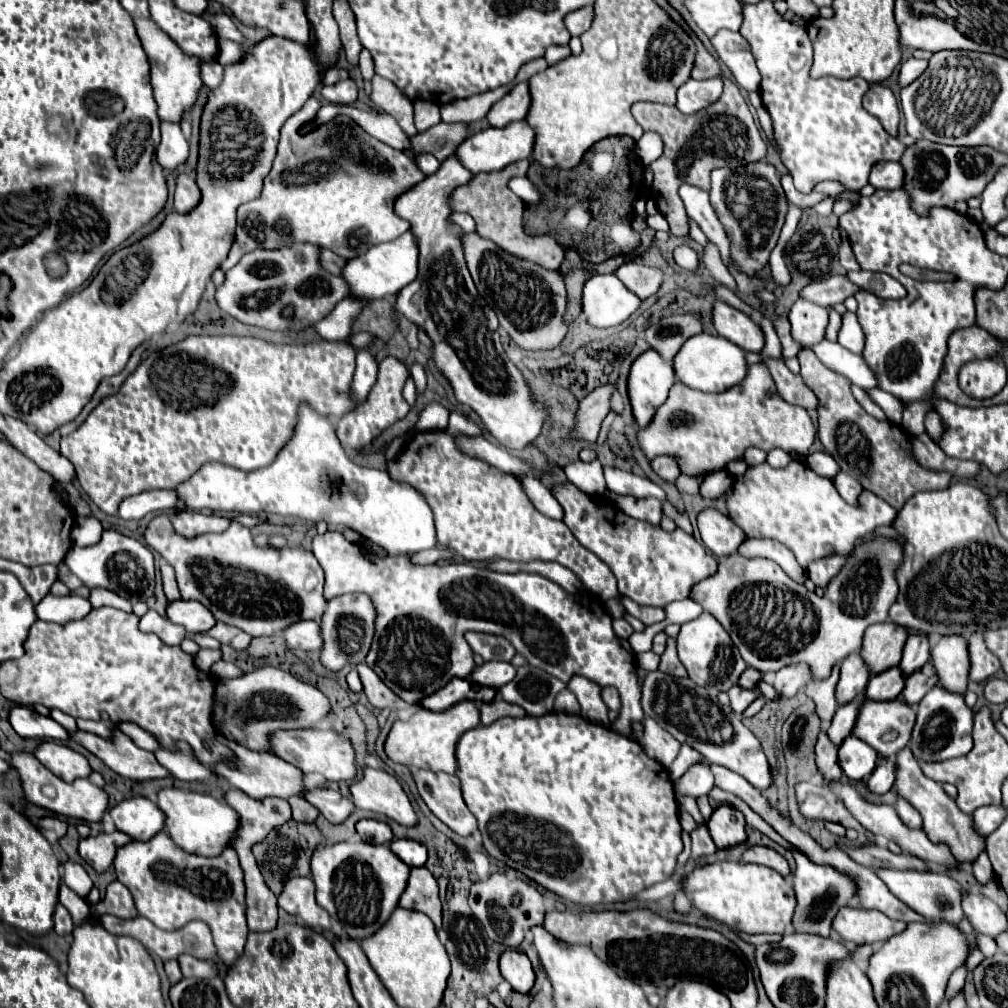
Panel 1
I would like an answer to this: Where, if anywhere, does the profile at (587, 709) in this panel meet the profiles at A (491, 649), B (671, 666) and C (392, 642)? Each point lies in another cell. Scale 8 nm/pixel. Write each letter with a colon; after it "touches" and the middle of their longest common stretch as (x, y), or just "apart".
A: apart
B: apart
C: touches (586, 678)

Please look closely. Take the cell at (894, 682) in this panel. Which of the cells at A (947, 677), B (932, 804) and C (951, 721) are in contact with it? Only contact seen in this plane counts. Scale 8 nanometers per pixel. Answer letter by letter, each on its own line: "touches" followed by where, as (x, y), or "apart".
A: apart
B: apart
C: apart

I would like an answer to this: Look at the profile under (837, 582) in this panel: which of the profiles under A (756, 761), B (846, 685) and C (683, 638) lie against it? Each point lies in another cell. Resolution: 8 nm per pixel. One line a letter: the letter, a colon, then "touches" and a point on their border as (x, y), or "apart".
A: apart
B: touches (848, 655)
C: touches (724, 629)

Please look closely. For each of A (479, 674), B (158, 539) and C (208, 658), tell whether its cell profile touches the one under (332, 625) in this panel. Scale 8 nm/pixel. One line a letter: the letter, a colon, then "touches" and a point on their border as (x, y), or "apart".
A: apart
B: touches (323, 612)
C: apart

